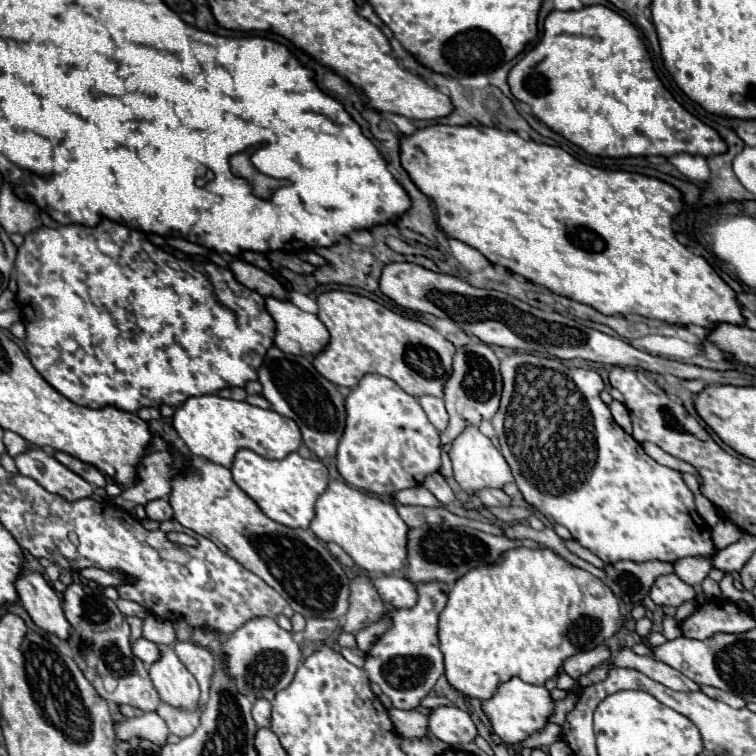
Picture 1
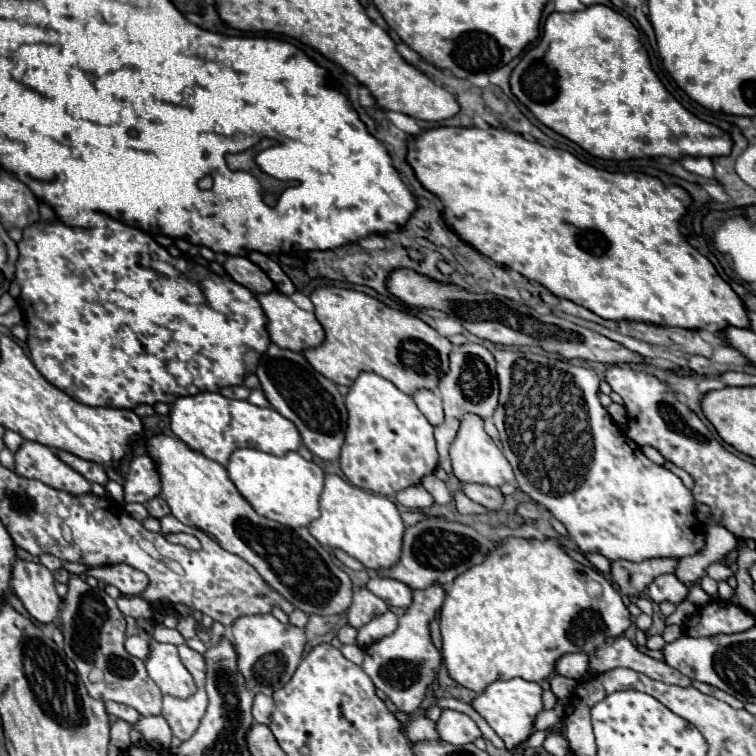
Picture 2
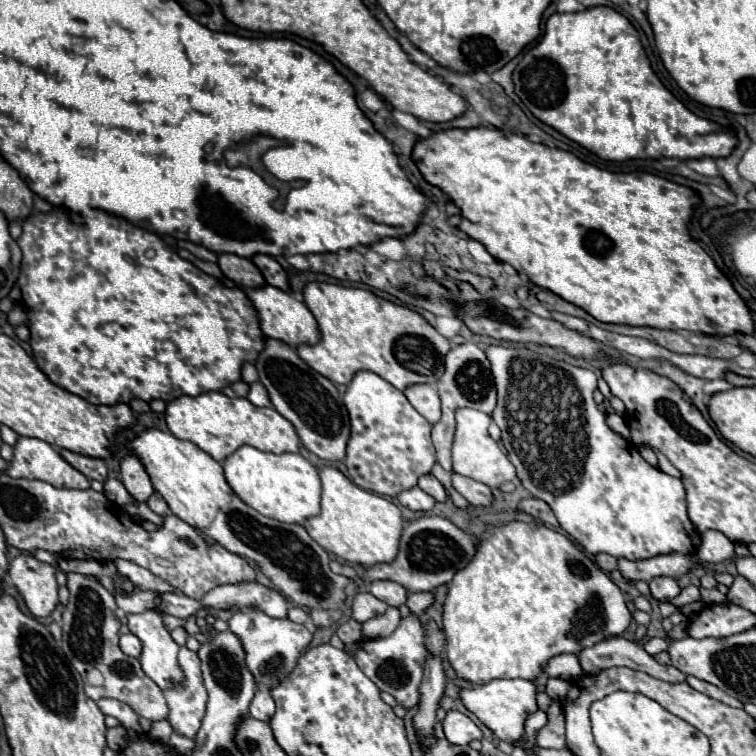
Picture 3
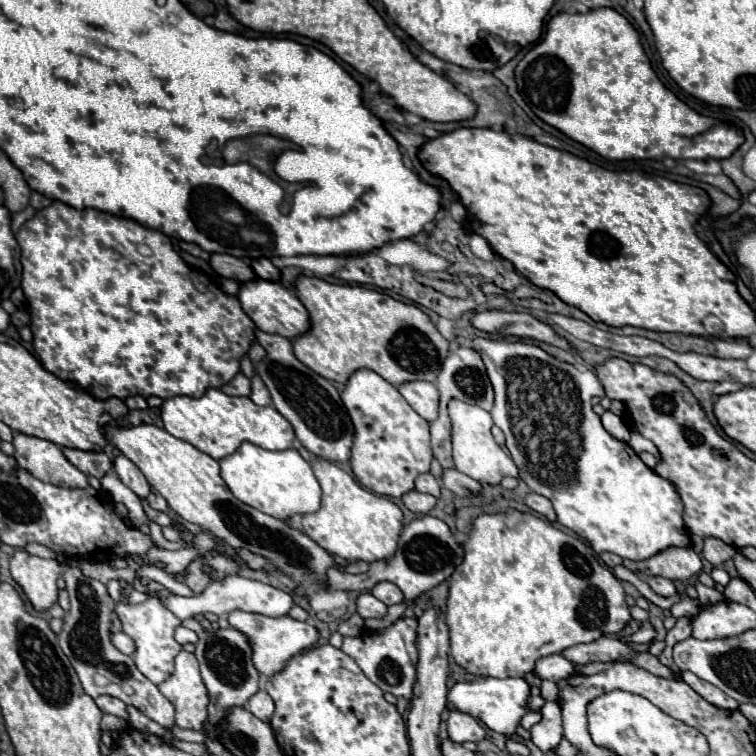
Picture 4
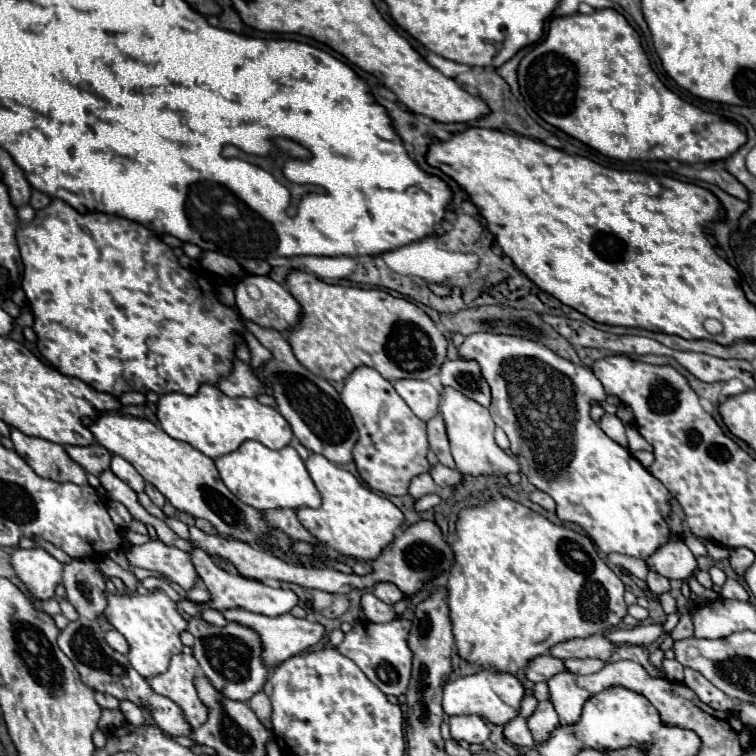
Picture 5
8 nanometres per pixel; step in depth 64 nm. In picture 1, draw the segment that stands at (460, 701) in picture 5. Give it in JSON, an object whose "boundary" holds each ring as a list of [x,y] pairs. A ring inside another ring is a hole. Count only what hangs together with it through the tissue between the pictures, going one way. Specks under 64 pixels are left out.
{"boundary":[[[512,678],[504,684],[498,684],[492,698],[482,702],[482,710],[488,716],[492,730],[504,740],[504,744],[516,744],[546,726],[548,716],[554,712],[554,700],[544,686],[526,684],[520,678]]]}

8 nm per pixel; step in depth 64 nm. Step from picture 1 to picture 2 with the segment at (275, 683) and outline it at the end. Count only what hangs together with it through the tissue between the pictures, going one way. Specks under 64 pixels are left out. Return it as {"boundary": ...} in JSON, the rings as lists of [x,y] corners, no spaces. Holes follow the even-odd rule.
{"boundary":[[[252,614],[252,616],[240,616],[232,624],[232,638],[238,652],[238,666],[244,672],[248,690],[252,694],[264,692],[272,694],[278,688],[282,688],[290,678],[292,672],[296,672],[296,664],[302,660],[304,644],[306,644],[306,632],[304,628],[282,624],[272,614]]]}

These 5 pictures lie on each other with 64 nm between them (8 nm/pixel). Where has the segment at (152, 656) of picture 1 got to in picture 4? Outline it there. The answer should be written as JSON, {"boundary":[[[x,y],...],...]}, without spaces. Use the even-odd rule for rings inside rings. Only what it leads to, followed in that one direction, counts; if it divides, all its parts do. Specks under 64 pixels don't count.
{"boundary":[[[112,632],[112,644],[122,652],[122,654],[132,654],[134,652],[134,644],[132,640],[128,640],[128,636],[124,636],[124,632]]]}

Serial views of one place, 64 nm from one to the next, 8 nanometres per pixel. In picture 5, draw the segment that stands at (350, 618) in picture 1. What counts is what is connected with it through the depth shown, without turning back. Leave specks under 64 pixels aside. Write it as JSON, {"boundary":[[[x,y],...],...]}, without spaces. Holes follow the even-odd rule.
{"boundary":[[[366,592],[362,596],[362,608],[364,608],[364,614],[368,620],[372,622],[392,622],[396,618],[396,612],[390,604],[378,600],[374,594]]]}

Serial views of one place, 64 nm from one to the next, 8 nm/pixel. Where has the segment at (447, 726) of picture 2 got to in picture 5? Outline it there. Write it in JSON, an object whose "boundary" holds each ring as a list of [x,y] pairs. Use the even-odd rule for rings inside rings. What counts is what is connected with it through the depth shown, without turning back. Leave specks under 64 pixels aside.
{"boundary":[[[452,716],[450,732],[454,740],[464,740],[470,744],[482,744],[490,736],[490,728],[480,716]]]}

